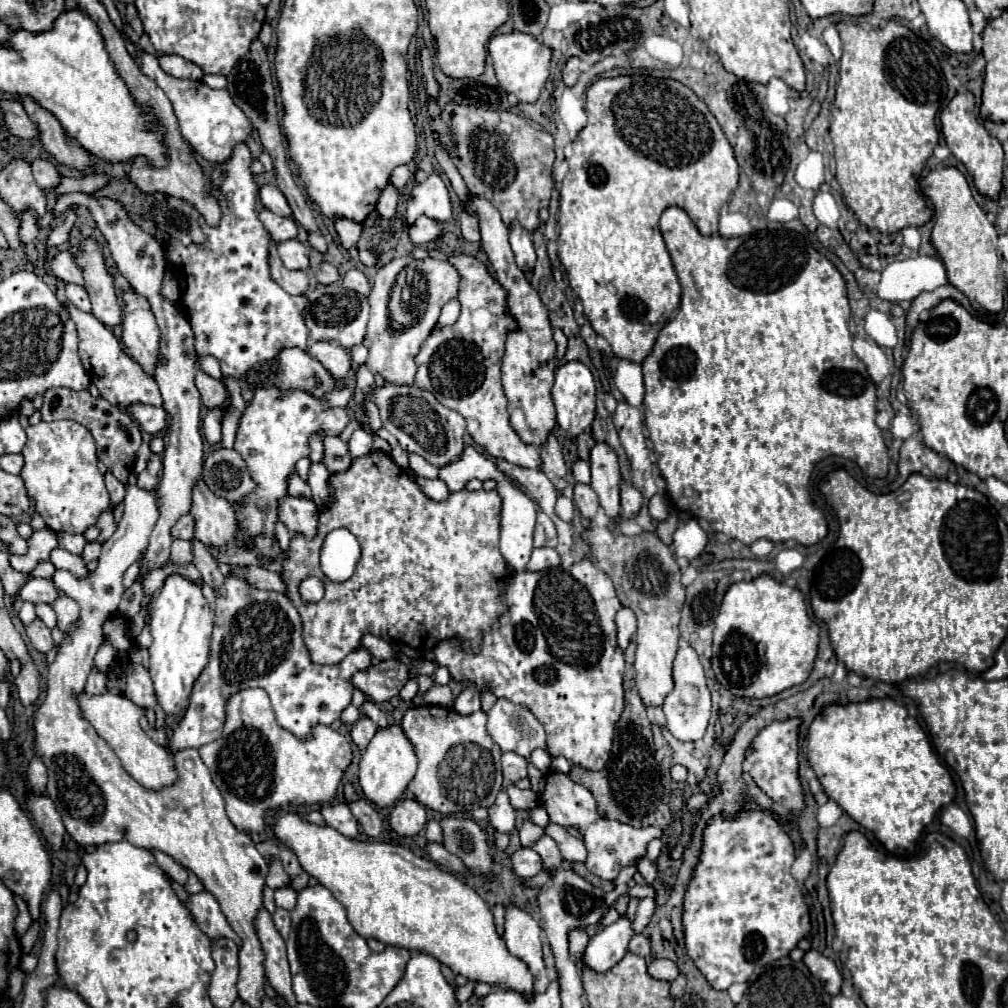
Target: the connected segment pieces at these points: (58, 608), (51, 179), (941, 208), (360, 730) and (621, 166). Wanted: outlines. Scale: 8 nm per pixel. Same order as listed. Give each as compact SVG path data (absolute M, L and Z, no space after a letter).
M61 594L61 598L57 598L57 602L53 602L51 604L53 606L53 610L57 612L57 618L59 618L59 630L65 634L65 636L69 636L69 628L75 624L75 622L79 622L79 618L81 618L81 608L79 608L79 604L73 600L73 598L67 598L65 594Z
M35 158L35 160L31 160L31 170L33 170L33 178L35 178L37 186L41 186L41 190L51 190L59 184L59 170L51 160Z
M941 166L933 168L920 181L920 188L925 197L933 202L935 228L931 240L945 264L949 284L957 286L977 312L1001 312L1005 274L1001 270L1001 258L997 256L997 230L975 202L967 178L955 166Z
M361 718L361 720L357 720L357 724L353 724L351 738L359 746L359 750L365 750L367 744L371 742L371 738L375 736L375 732L377 732L377 726L369 718Z
M629 74L629 76L617 76L617 78L599 78L587 88L587 98L585 98L585 110L587 110L587 124L583 130L579 130L577 138L573 140L573 156L569 158L569 172L565 174L561 182L561 208L559 208L559 260L567 270L567 278L579 300L583 302L585 316L589 318L593 330L601 334L615 356L627 358L633 362L643 362L649 350L653 348L653 342L657 340L659 330L665 326L669 318L673 318L679 298L681 298L681 286L675 276L669 252L663 244L663 236L657 236L657 226L659 226L659 216L663 214L665 208L669 206L679 206L687 210L689 218L695 222L701 234L717 234L717 218L719 210L723 206L730 206L739 189L740 170L739 164L733 154L733 148L729 140L725 138L719 122L707 108L707 104L685 84L671 80L671 78L653 78L649 74Z

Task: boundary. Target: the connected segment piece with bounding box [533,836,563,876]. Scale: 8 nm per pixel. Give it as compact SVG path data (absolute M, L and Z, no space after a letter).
M543 836L543 838L533 846L533 850L541 856L543 870L547 870L551 876L555 876L555 874L561 870L563 858L561 858L559 848L557 848L557 844L555 844L555 840L553 840L553 838Z

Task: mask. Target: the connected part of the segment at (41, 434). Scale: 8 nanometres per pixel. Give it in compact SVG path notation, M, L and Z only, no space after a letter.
M61 420L61 422L39 422L37 426L29 426L27 430L27 444L23 448L23 470L21 478L25 482L27 494L35 502L35 510L45 518L45 524L53 532L67 532L67 534L83 534L91 524L95 524L103 510L109 508L109 492L103 484L103 474L97 470L97 454L95 454L95 442L83 426L77 426L77 422Z

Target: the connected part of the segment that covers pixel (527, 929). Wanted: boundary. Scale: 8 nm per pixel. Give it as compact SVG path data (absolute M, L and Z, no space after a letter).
M509 906L505 916L505 944L511 956L523 960L533 974L533 990L545 992L549 986L543 954L541 954L541 926L521 908Z

